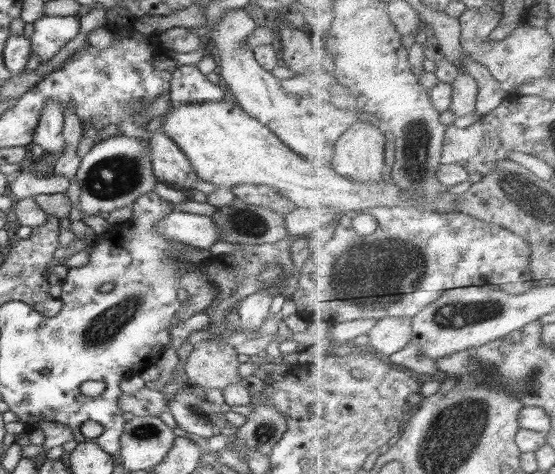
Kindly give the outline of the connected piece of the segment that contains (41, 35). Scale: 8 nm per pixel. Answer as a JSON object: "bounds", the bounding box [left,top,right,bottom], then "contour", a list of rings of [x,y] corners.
{"bounds":[29,16,80,63],"contour":[[[44,16],[38,18],[29,37],[38,60],[46,63],[80,32],[80,16]]]}

